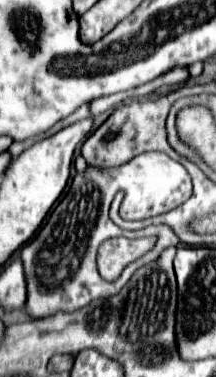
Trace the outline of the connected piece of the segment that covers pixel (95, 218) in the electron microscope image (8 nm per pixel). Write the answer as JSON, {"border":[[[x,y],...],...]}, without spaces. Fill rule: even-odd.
{"border":[[[142,153],[113,169],[99,171],[89,167],[83,173],[77,173],[67,195],[49,215],[43,229],[21,249],[21,259],[27,275],[27,313],[35,319],[49,317],[57,311],[75,311],[77,307],[87,305],[99,297],[111,297],[123,289],[131,275],[145,263],[155,261],[161,251],[169,245],[177,245],[177,235],[167,225],[151,225],[141,231],[125,231],[109,219],[109,203],[99,199],[99,189],[119,189],[125,193],[121,203],[123,219],[147,219],[159,213],[167,213],[191,197],[191,179],[181,163],[173,161],[165,153]],[[133,235],[157,235],[153,251],[145,253],[141,259],[125,267],[119,281],[105,281],[97,271],[97,249],[109,237],[133,237]]]}

